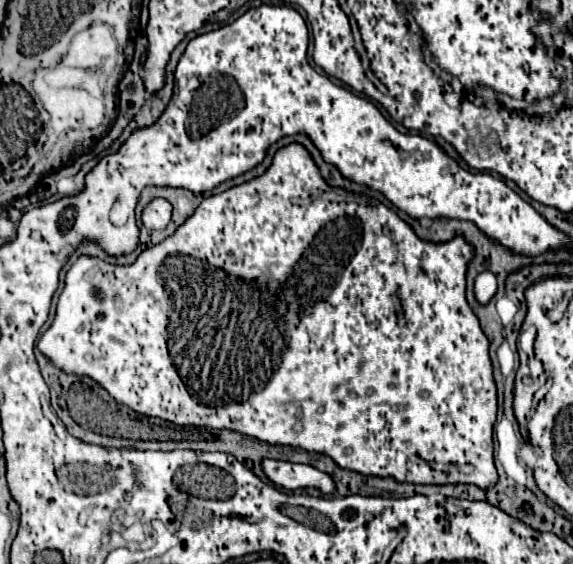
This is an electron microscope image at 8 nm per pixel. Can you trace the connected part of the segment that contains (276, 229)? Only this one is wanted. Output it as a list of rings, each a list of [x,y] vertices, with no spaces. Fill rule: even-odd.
[[[290,144],[290,146],[286,146],[286,148],[282,148],[282,150],[278,150],[276,152],[276,156],[274,156],[274,162],[272,162],[272,166],[266,170],[266,174],[264,176],[260,176],[260,178],[254,178],[252,182],[246,182],[246,184],[242,184],[242,186],[234,186],[232,190],[226,190],[226,192],[222,192],[222,194],[216,194],[216,196],[210,196],[210,198],[206,198],[200,206],[198,206],[198,210],[170,236],[170,238],[166,238],[164,242],[160,242],[160,244],[156,244],[154,248],[150,248],[150,250],[144,250],[142,254],[140,254],[140,258],[134,262],[134,264],[130,264],[130,266],[114,266],[114,264],[108,264],[108,262],[100,262],[100,260],[96,260],[96,258],[86,258],[86,256],[82,256],[72,268],[70,268],[70,272],[68,272],[68,276],[66,276],[66,286],[64,286],[64,292],[62,292],[62,296],[60,296],[60,300],[58,300],[58,306],[56,306],[56,318],[54,318],[54,322],[52,322],[52,326],[42,334],[42,338],[40,338],[40,342],[38,342],[38,348],[40,348],[40,352],[44,354],[44,356],[48,356],[50,360],[52,360],[52,364],[56,364],[60,370],[64,370],[64,372],[74,372],[74,374],[78,374],[78,376],[82,376],[82,374],[88,374],[92,380],[96,380],[98,384],[102,384],[108,392],[110,392],[110,396],[116,400],[116,402],[120,402],[120,404],[126,404],[128,408],[132,408],[132,410],[136,410],[136,412],[142,412],[142,414],[146,414],[146,416],[154,416],[154,418],[162,418],[162,420],[168,420],[168,422],[174,422],[176,426],[206,426],[206,428],[212,428],[212,430],[222,430],[222,428],[228,428],[228,430],[236,430],[236,432],[240,432],[240,434],[248,434],[248,436],[252,436],[252,438],[258,438],[258,440],[262,440],[262,442],[268,442],[268,444],[290,444],[290,446],[296,446],[296,448],[304,448],[304,450],[308,450],[308,452],[320,452],[320,454],[328,454],[330,458],[334,458],[334,462],[336,464],[340,464],[342,468],[348,468],[348,470],[356,470],[356,472],[360,472],[360,474],[368,474],[368,476],[392,476],[392,478],[396,478],[398,482],[414,482],[414,484],[476,484],[476,486],[482,486],[482,488],[488,488],[488,486],[492,486],[492,484],[496,484],[496,480],[498,480],[498,474],[496,474],[496,468],[494,468],[494,440],[492,440],[492,426],[494,426],[494,420],[496,420],[496,382],[494,382],[494,376],[492,376],[492,360],[490,360],[490,354],[488,354],[488,350],[490,350],[490,342],[488,342],[488,338],[484,336],[484,332],[480,330],[480,324],[478,324],[478,318],[474,316],[474,312],[470,310],[470,306],[468,306],[468,302],[466,302],[466,264],[468,264],[468,260],[472,258],[472,246],[462,238],[462,236],[456,236],[454,240],[450,240],[450,242],[446,242],[446,244],[432,244],[432,242],[422,242],[416,234],[414,234],[414,230],[404,222],[404,220],[400,220],[398,216],[396,216],[396,212],[392,212],[390,208],[386,208],[386,206],[382,206],[380,202],[368,202],[368,198],[364,198],[364,196],[354,196],[354,194],[350,194],[352,198],[346,198],[346,192],[344,190],[332,190],[324,180],[322,180],[322,176],[318,174],[318,168],[316,168],[316,164],[312,162],[312,158],[310,158],[310,154],[300,146],[300,144]],[[296,170],[304,170],[304,174],[298,174]],[[214,250],[236,250],[236,278],[240,278],[240,280],[244,280],[244,282],[238,282],[240,286],[236,286],[236,288],[240,288],[240,290],[234,290],[234,286],[232,286],[232,282],[234,282],[234,276],[232,276],[232,264],[226,264],[226,260],[224,260],[224,254],[214,254]],[[252,284],[256,284],[256,328],[252,328],[252,326],[246,326],[246,324],[250,324],[248,322],[248,304],[242,300],[242,302],[236,302],[236,320],[240,320],[240,324],[244,324],[242,328],[250,328],[250,330],[238,330],[238,362],[234,360],[234,362],[224,362],[224,366],[222,368],[216,368],[216,364],[218,364],[218,352],[220,352],[220,348],[222,348],[222,344],[226,342],[224,338],[226,338],[226,332],[224,332],[224,328],[226,328],[226,324],[228,324],[228,320],[230,320],[230,312],[234,310],[232,308],[232,304],[234,304],[234,298],[238,298],[238,294],[246,294],[246,292],[242,292],[242,290],[254,290],[252,288]],[[394,292],[398,292],[398,296],[400,296],[400,302],[402,302],[402,312],[404,312],[404,318],[406,318],[406,324],[404,326],[400,326],[398,324],[398,316],[396,316],[396,308],[394,308],[394,302],[392,302],[392,296],[394,296]],[[270,360],[280,360],[280,364],[274,368],[274,370],[270,370]]]

